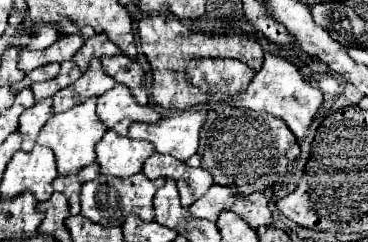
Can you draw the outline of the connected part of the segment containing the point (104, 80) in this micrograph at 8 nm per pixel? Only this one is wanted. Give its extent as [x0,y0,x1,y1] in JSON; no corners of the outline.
[54,58,116,112]

